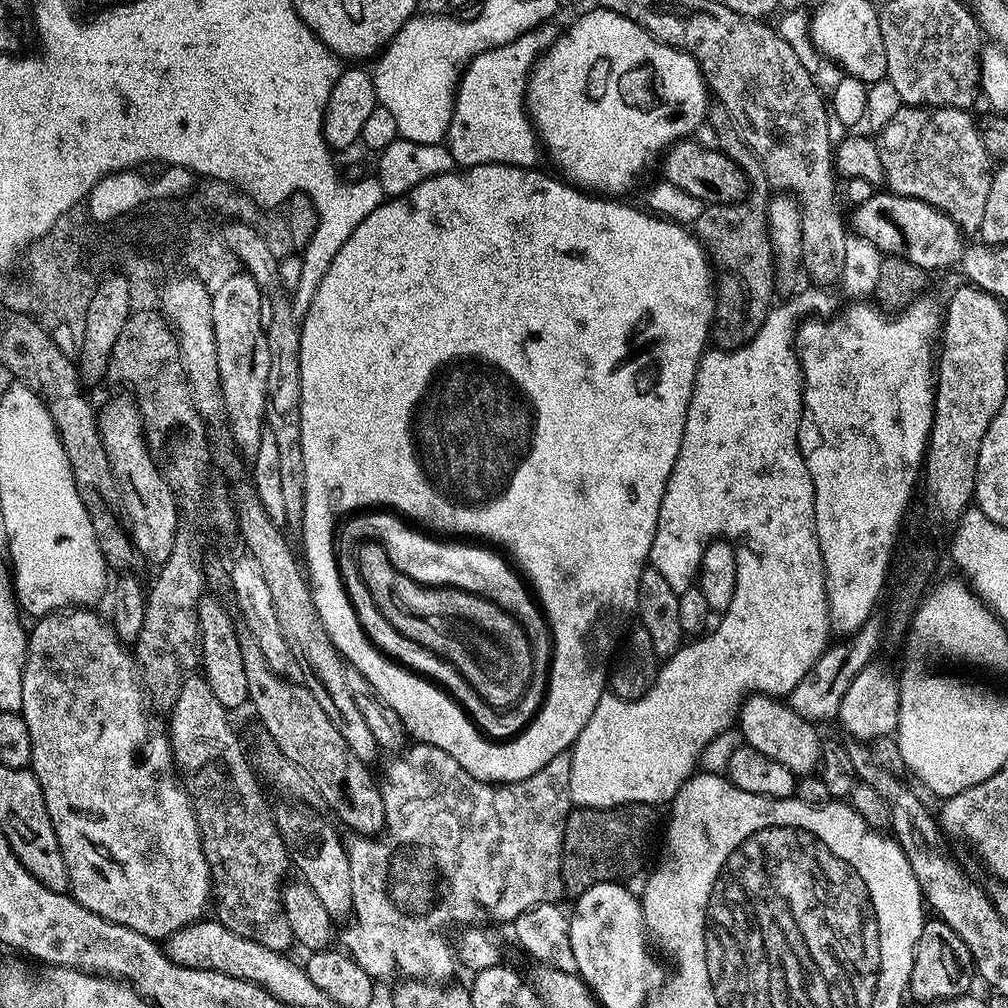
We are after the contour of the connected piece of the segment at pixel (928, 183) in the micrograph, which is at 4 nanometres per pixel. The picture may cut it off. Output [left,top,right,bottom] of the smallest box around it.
[878,106,994,233]

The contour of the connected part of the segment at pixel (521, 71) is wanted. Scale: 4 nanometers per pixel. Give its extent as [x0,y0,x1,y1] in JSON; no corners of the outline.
[446,20,562,167]

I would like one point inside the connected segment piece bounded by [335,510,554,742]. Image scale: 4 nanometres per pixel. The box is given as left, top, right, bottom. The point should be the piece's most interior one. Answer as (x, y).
(502, 724)

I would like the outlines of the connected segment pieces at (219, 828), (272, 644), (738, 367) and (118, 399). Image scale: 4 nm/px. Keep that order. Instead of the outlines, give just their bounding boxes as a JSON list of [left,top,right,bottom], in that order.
[[166,674,294,954],[230,554,302,678],[570,286,836,808],[96,394,178,566]]

